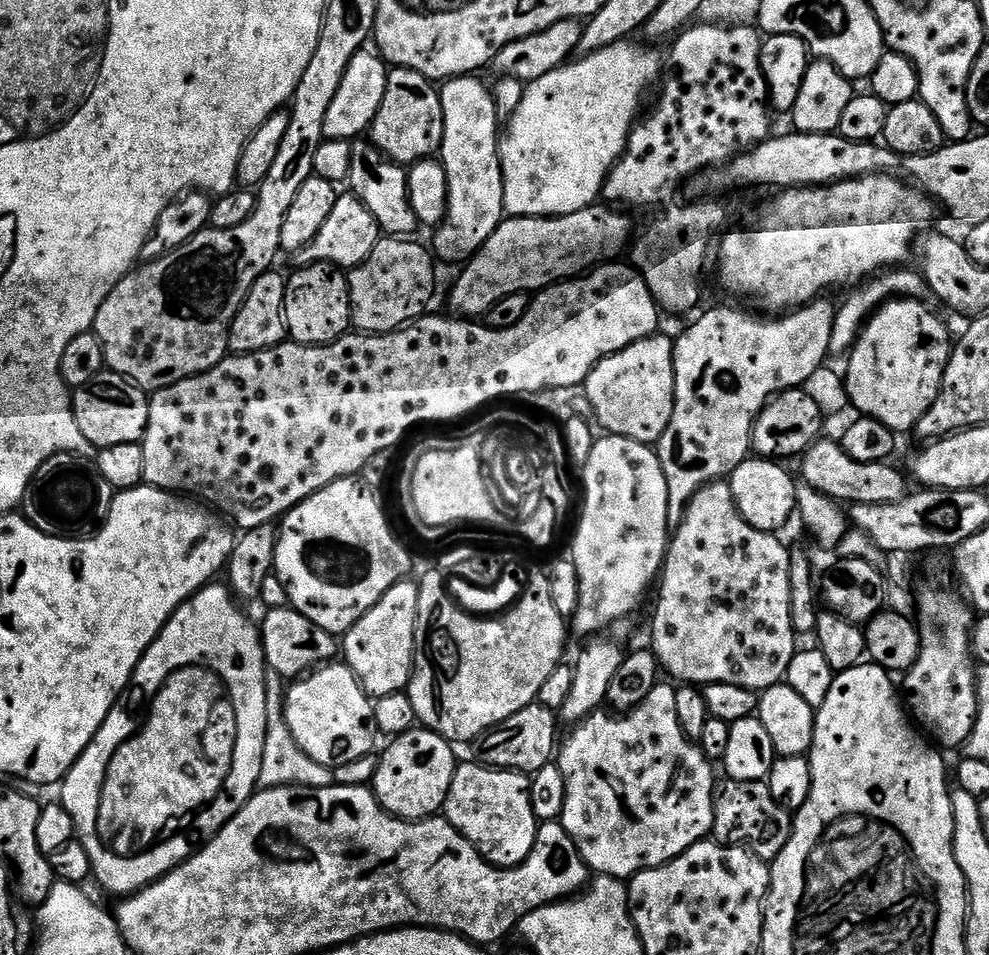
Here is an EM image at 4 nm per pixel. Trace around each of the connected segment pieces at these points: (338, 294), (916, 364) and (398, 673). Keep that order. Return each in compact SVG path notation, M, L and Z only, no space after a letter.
M305 264L287 277L284 321L288 336L298 344L333 344L349 331L352 303L348 277L332 264Z
M893 298L881 303L860 329L860 338L846 360L846 383L851 407L856 407L860 416L882 422L897 434L911 433L922 414L934 406L946 374L948 359L952 357L954 336L948 333L947 326L924 303L920 298Z
M405 578L398 581L373 608L342 637L342 660L358 678L364 693L373 701L386 694L405 691L412 681L412 666L416 662L416 623L418 622L419 583Z

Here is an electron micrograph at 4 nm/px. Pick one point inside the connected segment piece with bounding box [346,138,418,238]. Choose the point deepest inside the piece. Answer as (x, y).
(382, 186)

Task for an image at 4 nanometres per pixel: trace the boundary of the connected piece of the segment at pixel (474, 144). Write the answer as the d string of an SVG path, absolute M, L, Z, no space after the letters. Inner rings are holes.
M475 75L455 76L453 80L443 81L438 88L440 101L442 102L442 118L444 119L444 133L442 134L442 146L438 153L438 159L446 170L448 202L444 210L444 222L435 229L434 235L436 235L436 237L433 238L432 244L430 243L430 248L437 261L445 260L446 263L457 264L457 266L463 265L465 262L471 260L479 248L484 245L486 238L490 238L490 234L494 234L496 227L506 218L504 210L504 179L502 178L502 166L500 165L500 140L498 139L498 132L496 136L496 127L498 127L496 107L494 106L494 98L492 97L489 85L486 86L482 81L476 79L480 78L477 78Z

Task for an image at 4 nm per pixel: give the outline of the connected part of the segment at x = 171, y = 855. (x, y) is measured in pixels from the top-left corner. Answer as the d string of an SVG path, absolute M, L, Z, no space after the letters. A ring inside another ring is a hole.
M213 582L206 588L195 592L189 600L184 603L176 613L166 622L166 626L160 631L160 637L152 643L146 650L146 654L138 662L138 666L134 670L134 674L130 678L127 688L124 689L123 694L116 699L116 704L110 710L110 714L106 718L106 722L102 722L102 726L98 730L98 734L90 742L90 746L86 746L86 750L78 758L78 762L74 762L71 770L64 775L62 783L59 785L58 796L59 803L64 805L64 809L70 814L70 818L74 818L74 826L76 827L75 839L80 841L80 845L86 850L86 854L92 863L92 876L97 880L102 887L108 892L113 892L116 898L127 898L134 892L141 892L148 884L153 884L154 881L160 880L170 870L174 870L180 864L185 864L195 852L199 852L205 844L211 842L213 836L222 830L222 826L226 826L226 822L230 822L230 818L234 818L234 814L238 814L238 810L242 810L245 802L252 797L257 791L260 782L260 771L262 770L262 746L266 746L266 678L268 672L264 663L264 647L260 641L259 627L254 623L248 621L248 616L242 609L236 608L237 601L234 599L231 591L223 583Z

